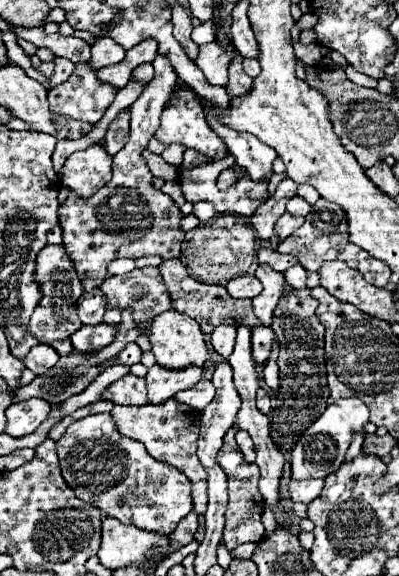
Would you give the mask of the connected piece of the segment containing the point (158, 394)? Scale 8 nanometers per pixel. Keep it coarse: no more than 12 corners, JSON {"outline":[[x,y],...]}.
{"outline":[[151,366],[149,402],[159,404],[195,386],[203,368]]}

